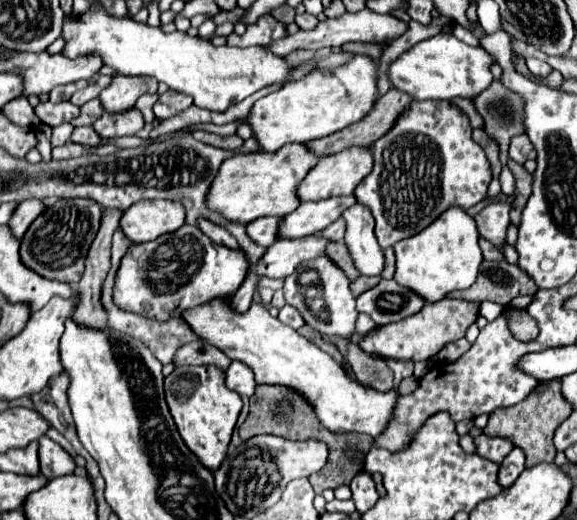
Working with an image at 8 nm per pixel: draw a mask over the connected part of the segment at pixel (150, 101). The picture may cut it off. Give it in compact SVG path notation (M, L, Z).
M158 94L142 95L135 104L135 107L142 113L145 123L151 123L155 115L153 113L153 105L158 99Z

